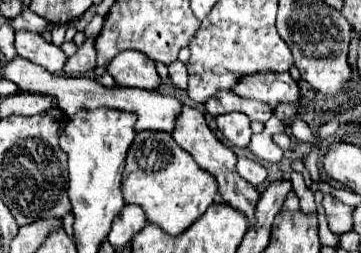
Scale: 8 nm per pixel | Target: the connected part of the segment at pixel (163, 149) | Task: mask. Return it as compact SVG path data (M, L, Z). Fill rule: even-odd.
M137 133L129 147L127 167L123 171L123 197L127 203L141 205L151 223L159 225L169 235L179 235L205 213L215 195L217 179L205 173L205 169L201 169L169 133Z

